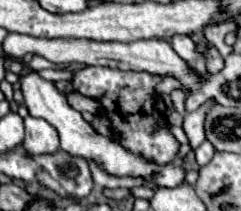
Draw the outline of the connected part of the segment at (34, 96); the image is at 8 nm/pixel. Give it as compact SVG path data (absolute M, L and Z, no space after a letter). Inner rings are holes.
M26 72L20 76L20 90L24 94L24 106L28 108L30 116L36 118L44 118L46 122L50 122L58 134L60 134L60 146L64 152L72 154L72 156L82 156L82 158L92 158L98 162L98 166L102 170L106 170L112 176L144 176L152 182L156 182L162 188L172 188L184 182L184 170L178 164L168 164L168 166L156 166L152 162L148 162L146 158L140 158L138 154L132 154L128 150L124 150L120 146L120 142L116 142L114 136L102 136L98 134L84 118L78 110L74 110L68 102L66 96L62 92L56 90L56 86L44 78L40 78L36 72ZM152 172L156 172L156 176L152 176Z

